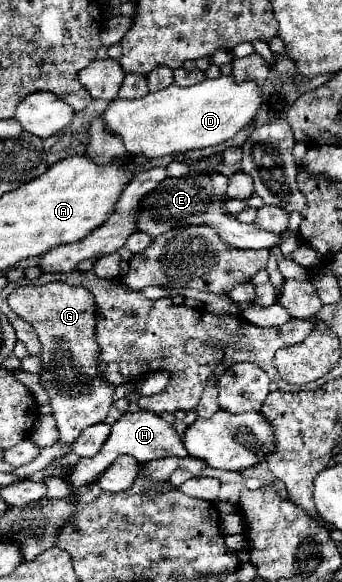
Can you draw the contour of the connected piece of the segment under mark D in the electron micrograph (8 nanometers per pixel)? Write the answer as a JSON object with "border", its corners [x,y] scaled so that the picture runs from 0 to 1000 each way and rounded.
{"border":[[[678,132],[596,136],[561,149],[497,146],[415,170],[333,170],[298,194],[304,222],[351,232],[386,270],[480,270],[556,256],[596,256],[678,239],[719,218],[760,184],[766,163],[743,139],[690,143]]]}

